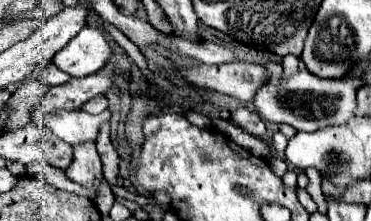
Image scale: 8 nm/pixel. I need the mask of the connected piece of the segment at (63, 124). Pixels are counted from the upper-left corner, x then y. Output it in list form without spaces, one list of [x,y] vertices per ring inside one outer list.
[[[42,107],[32,109],[34,123],[50,127],[54,135],[70,145],[94,141],[106,119],[110,119],[110,111],[104,111],[100,115],[90,115],[84,111],[60,111],[56,115],[48,115]]]

